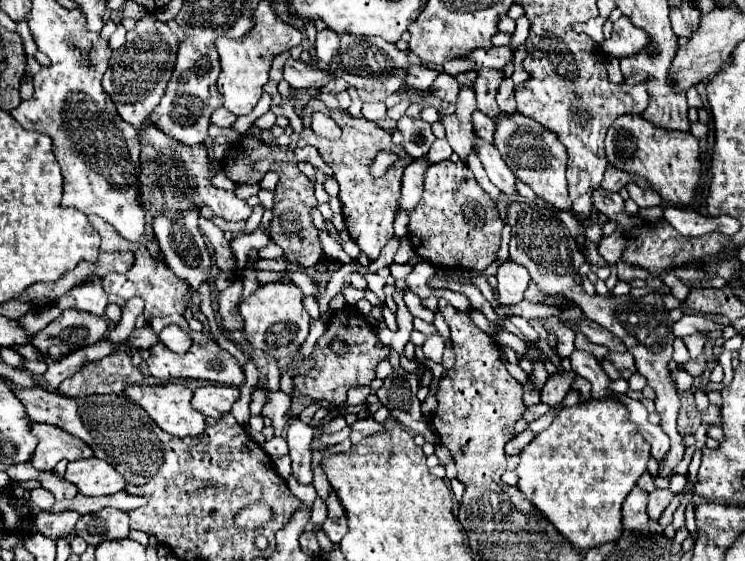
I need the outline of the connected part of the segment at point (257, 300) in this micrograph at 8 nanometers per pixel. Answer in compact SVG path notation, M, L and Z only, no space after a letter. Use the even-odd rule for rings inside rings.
M267 283L261 285L253 295L249 295L239 305L239 315L243 317L243 333L251 347L261 349L267 357L277 359L281 363L291 361L299 351L301 343L309 335L309 313L303 307L303 293L297 285L289 283Z

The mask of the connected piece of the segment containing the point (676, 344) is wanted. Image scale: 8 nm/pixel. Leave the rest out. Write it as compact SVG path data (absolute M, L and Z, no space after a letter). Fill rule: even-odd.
M676 337L673 342L673 360L678 364L689 361L689 351L683 340L679 337Z

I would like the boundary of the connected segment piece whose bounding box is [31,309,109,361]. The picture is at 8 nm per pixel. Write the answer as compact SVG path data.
M67 309L43 331L35 333L35 341L31 345L39 351L53 351L53 361L59 361L81 347L101 341L107 327L109 321L105 317L93 317L83 311Z

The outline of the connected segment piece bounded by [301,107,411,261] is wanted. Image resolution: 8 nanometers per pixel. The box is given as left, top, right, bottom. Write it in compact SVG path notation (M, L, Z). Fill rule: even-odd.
M325 107L325 113L331 119L335 119L335 123L343 129L343 137L339 141L319 139L309 129L309 117L301 117L303 119L301 139L305 139L309 145L317 147L319 155L331 167L331 171L339 183L339 201L343 203L343 217L347 223L347 231L349 231L351 239L359 245L361 253L365 253L371 261L375 261L379 257L381 249L385 247L385 243L393 237L393 219L395 219L395 213L399 211L401 175L403 175L403 169L407 167L407 163L411 163L411 159L407 159L407 151L401 145L393 145L391 135L385 129L381 129L377 123L371 123L367 119L355 119L355 117L349 117L347 113L331 111L327 107ZM379 149L389 149L391 153L395 153L399 157L387 169L383 179L371 177L371 163Z

